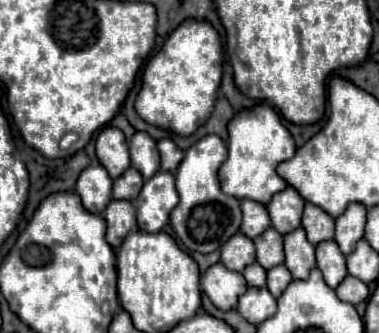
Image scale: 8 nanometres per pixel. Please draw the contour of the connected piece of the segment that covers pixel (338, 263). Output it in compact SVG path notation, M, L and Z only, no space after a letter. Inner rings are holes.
M326 240L316 246L316 260L320 272L324 274L324 282L330 288L336 288L346 278L346 258L334 240Z

